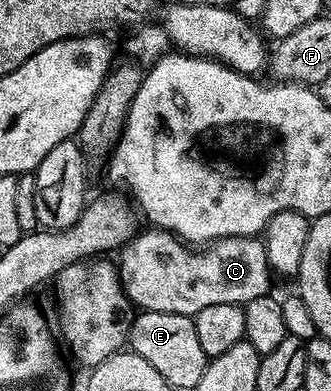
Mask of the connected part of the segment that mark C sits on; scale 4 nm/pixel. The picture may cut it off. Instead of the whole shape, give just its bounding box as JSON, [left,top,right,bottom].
[117,230,273,317]

